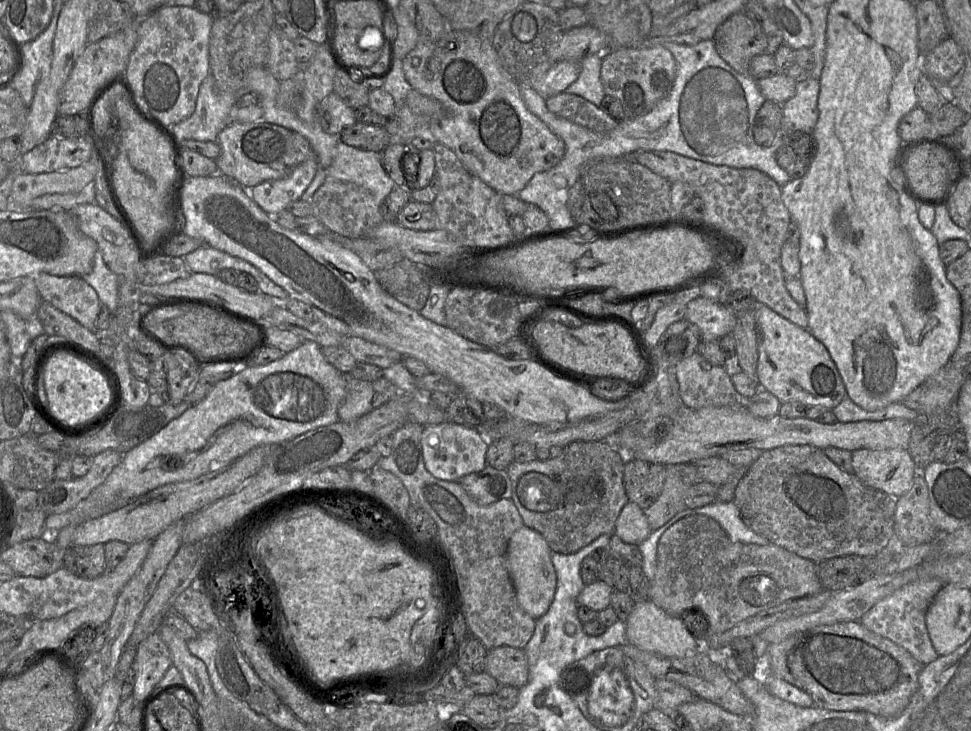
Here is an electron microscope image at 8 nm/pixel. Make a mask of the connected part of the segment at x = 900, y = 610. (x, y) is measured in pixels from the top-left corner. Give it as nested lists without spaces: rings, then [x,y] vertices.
[[[938,578],[909,583],[877,602],[859,621],[868,630],[904,648],[922,666],[926,666],[938,657],[928,634],[926,612],[944,585]]]

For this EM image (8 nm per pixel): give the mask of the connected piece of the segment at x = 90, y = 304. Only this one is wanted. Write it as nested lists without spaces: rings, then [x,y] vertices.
[[[48,273],[28,276],[34,276],[39,297],[42,301],[50,303],[58,310],[74,318],[90,331],[95,331],[100,300],[96,291],[81,276],[54,276]]]

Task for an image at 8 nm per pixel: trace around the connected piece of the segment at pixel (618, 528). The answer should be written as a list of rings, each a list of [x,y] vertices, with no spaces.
[[[628,502],[621,510],[615,523],[614,534],[628,544],[638,545],[644,541],[652,530],[648,520],[637,504]]]

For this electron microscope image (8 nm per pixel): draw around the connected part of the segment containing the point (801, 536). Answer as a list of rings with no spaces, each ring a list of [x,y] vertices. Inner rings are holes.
[[[784,445],[763,451],[737,483],[732,501],[744,524],[753,532],[766,538],[769,544],[815,564],[845,555],[875,557],[894,535],[897,499],[866,486],[853,473],[833,463],[823,449],[810,445]]]

